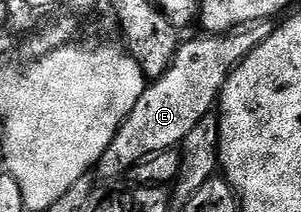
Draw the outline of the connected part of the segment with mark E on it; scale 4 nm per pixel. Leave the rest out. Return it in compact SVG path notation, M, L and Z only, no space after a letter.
M263 20L224 34L203 33L202 38L190 38L187 42L185 39L174 53L170 67L147 85L140 100L136 100L136 108L120 124L112 144L98 158L97 173L106 178L118 178L121 174L123 177L144 156L181 144L184 136L215 109L227 76L265 38L272 36L274 27L273 21Z

